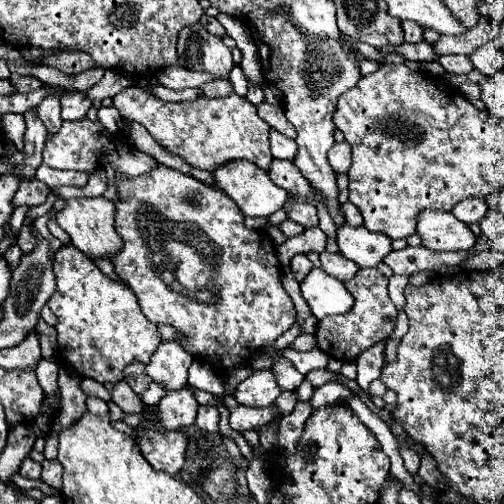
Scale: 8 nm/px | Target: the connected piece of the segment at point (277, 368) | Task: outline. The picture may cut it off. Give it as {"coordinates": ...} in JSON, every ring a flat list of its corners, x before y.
{"coordinates":[[282,358,282,362,276,362,276,364,272,366,272,370,276,372,276,380,278,380,280,388,282,388,282,390,288,390,288,392,298,390,298,386,300,386,302,380,304,380,304,376,302,376,288,360,284,360,284,358]]}

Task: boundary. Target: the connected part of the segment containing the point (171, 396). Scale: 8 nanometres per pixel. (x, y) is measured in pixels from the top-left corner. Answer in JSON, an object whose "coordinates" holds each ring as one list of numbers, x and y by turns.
{"coordinates":[[190,386,168,392,158,402,158,418,164,430,178,430,192,426,196,420,196,412,198,412,198,402,194,400,194,388]]}

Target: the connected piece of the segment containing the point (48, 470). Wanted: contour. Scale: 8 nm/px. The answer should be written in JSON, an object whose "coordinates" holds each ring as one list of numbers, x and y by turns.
{"coordinates":[[44,460,44,462,42,462,42,468,44,468,42,480,44,480,48,486,60,490,60,488,62,488,62,470,64,470,64,468,60,466,60,462,58,462,58,460]]}

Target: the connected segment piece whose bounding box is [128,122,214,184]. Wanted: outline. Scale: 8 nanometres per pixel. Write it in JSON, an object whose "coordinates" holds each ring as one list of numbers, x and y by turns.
{"coordinates":[[128,122,128,124,130,124,130,136,132,136,132,140,134,140,134,146,136,146,140,152,146,152,148,156,152,156,152,158,154,158,156,162,160,162,160,164,168,164,168,166,172,166,172,168,176,168,176,170,180,170,180,172,192,174,194,178,198,178,198,180,202,180,202,182,214,184,210,172,206,172,206,170,196,170,196,168,188,166,180,156,176,156,176,154,164,150,164,148,146,132,146,128,144,128,142,124,138,124,138,122]]}

